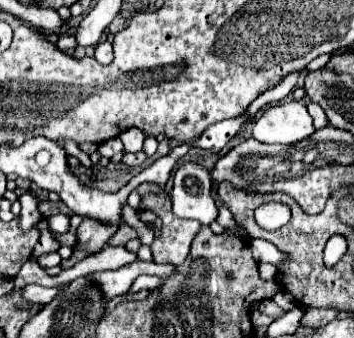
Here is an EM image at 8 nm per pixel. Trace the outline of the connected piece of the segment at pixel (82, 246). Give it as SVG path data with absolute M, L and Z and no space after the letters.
M84 219L82 225L78 227L78 245L74 247L74 255L60 263L62 269L76 265L80 259L84 259L92 251L100 251L114 233L116 231L110 229L110 225L98 225L98 221Z

